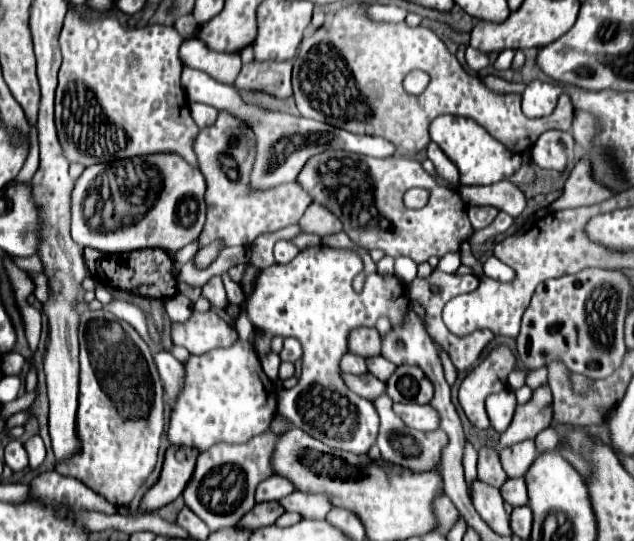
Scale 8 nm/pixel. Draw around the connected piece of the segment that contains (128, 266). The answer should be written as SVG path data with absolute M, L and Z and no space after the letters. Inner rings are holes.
M85 249L85 263L95 279L101 283L109 283L113 287L133 291L143 297L173 297L177 293L177 271L175 261L167 251L159 249L143 249L143 251L129 251L123 255L107 255L103 251Z

